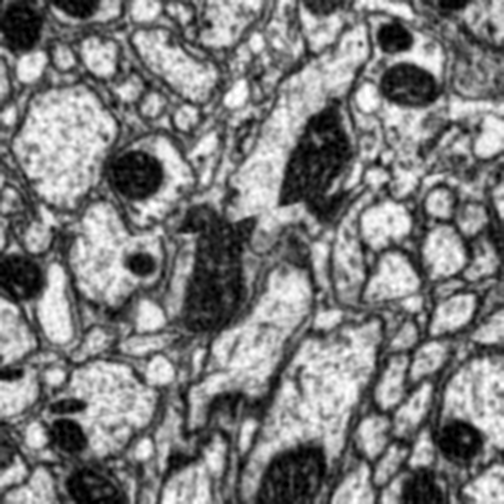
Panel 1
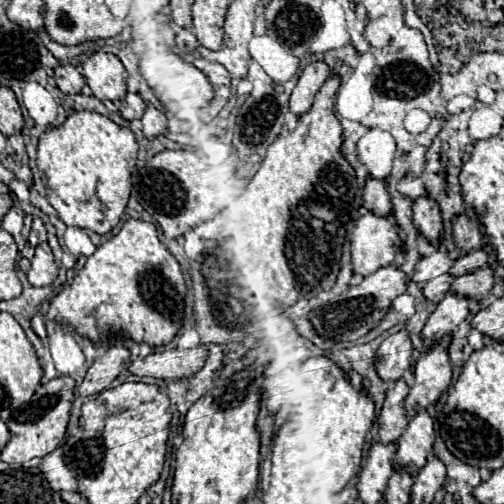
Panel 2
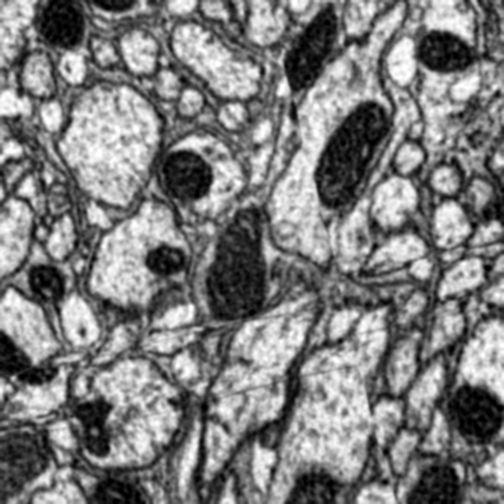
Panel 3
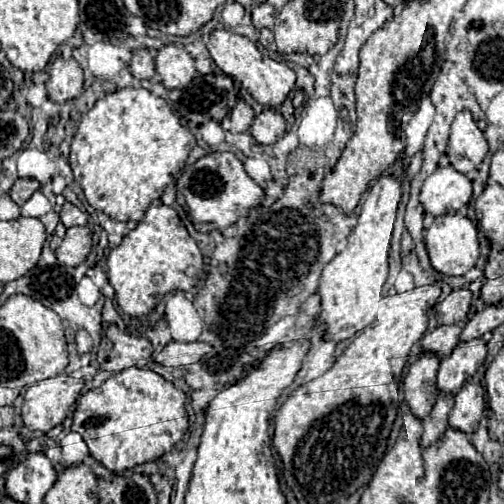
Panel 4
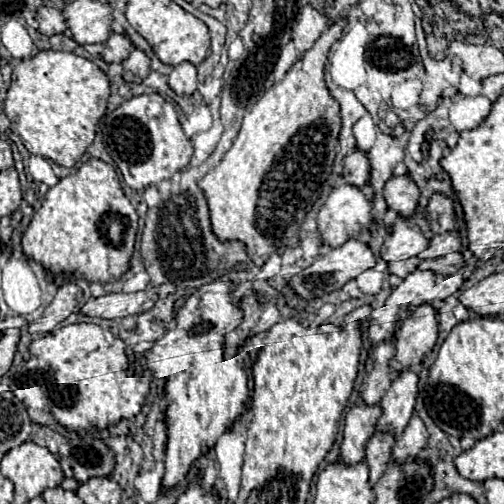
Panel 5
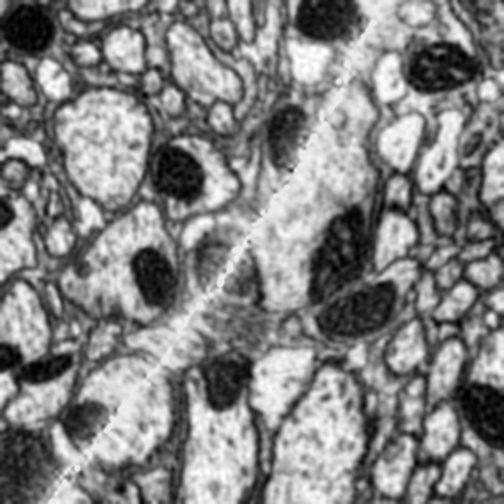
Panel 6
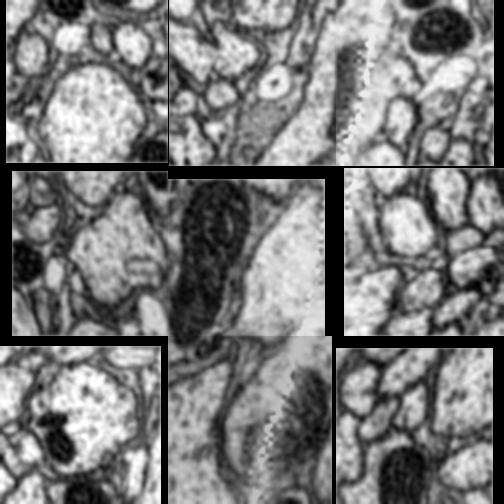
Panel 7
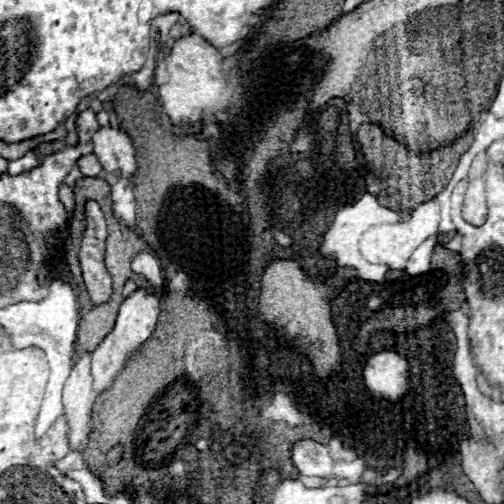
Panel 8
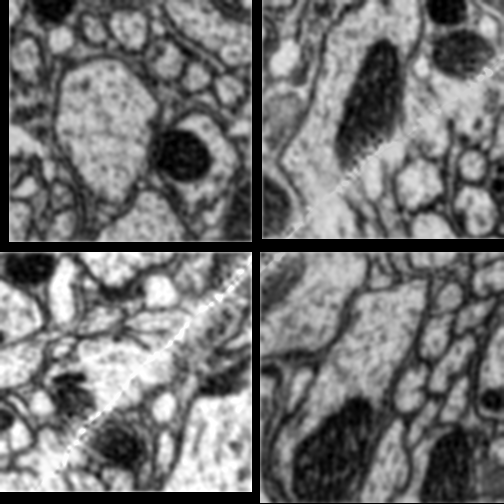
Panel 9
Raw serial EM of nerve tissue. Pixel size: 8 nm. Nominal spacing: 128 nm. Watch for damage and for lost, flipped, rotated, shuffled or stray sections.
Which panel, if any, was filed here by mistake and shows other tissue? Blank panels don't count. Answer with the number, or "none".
8

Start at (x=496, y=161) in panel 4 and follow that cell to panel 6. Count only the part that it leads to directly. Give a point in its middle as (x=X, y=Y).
(x=443, y=205)

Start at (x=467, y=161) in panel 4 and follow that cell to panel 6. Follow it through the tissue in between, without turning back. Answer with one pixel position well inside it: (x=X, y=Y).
(x=398, y=190)

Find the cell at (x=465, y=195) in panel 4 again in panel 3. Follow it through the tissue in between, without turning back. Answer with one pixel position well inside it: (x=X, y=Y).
(x=395, y=200)

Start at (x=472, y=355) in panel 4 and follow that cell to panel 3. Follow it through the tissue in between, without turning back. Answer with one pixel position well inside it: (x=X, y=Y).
(x=425, y=394)

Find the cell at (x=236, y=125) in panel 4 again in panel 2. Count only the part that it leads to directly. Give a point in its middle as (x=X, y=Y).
(x=155, y=123)

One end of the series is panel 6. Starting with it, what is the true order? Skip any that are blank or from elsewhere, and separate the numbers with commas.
6, 2, 5, 3, 1, 9, 7, 4

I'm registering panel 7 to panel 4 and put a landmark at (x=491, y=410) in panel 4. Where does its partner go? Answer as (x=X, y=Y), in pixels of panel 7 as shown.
(x=441, y=399)

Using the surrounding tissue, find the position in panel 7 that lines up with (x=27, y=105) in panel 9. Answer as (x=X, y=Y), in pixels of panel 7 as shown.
(x=22, y=99)

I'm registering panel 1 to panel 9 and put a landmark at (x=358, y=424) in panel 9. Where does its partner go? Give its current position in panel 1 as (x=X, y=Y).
(x=322, y=442)

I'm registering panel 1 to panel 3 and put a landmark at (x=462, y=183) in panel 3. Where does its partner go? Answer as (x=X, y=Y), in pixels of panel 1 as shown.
(x=453, y=218)

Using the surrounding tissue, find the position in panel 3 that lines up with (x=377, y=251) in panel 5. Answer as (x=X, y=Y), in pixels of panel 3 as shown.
(x=422, y=245)

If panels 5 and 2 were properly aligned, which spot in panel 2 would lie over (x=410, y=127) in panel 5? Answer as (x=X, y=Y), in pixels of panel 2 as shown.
(x=434, y=139)

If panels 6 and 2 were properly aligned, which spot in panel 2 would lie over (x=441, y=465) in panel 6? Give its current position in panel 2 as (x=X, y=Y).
(x=415, y=487)

